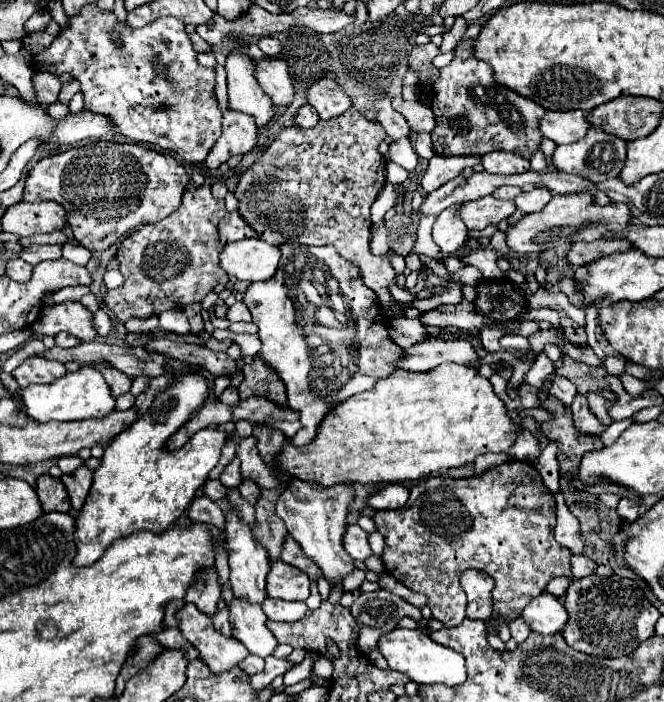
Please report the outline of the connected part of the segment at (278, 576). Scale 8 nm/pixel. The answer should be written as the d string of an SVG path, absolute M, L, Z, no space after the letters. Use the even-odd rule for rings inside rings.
M276 561L266 577L268 597L284 601L304 601L310 595L310 579L298 567Z

